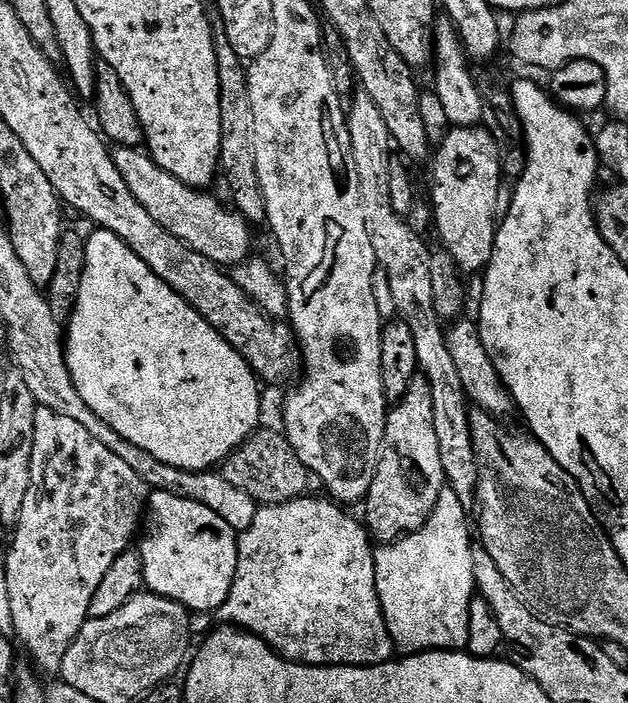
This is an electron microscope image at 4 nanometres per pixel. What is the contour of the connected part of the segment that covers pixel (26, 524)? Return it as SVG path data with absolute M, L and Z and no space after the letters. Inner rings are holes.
M37 407L30 494L26 494L22 514L10 536L12 549L8 552L8 561L3 561L2 566L6 570L6 586L10 590L10 614L14 614L15 635L20 635L21 642L28 647L38 667L53 674L59 673L66 650L70 650L82 626L90 618L90 602L94 602L94 594L102 578L106 578L106 570L114 566L114 558L133 547L146 516L149 495L146 481L134 474L134 469L127 462L122 462L114 450L102 446L90 430L62 414L54 414L54 410Z

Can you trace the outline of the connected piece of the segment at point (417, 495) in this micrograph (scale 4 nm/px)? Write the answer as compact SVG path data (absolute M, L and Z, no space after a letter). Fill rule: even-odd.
M418 374L407 394L395 401L384 435L386 439L376 462L374 482L366 497L366 527L377 545L394 544L418 531L430 518L434 506L438 506L438 498L446 486L438 433L434 430L434 394L423 374Z

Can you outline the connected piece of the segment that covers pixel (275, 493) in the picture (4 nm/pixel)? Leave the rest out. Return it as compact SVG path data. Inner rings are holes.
M283 431L253 432L249 440L245 440L241 448L229 454L228 459L222 465L222 475L226 482L238 486L254 498L257 505L285 504L291 500L299 500L305 495L310 481L308 467L294 454L294 446L290 446L288 437Z

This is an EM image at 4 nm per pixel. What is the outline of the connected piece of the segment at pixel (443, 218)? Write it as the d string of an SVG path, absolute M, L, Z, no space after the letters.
M487 127L452 128L448 136L435 149L436 165L432 168L432 212L436 215L436 232L445 251L454 258L461 273L483 273L487 269L498 227L498 194L500 184L500 152L496 149L496 140L487 132Z

